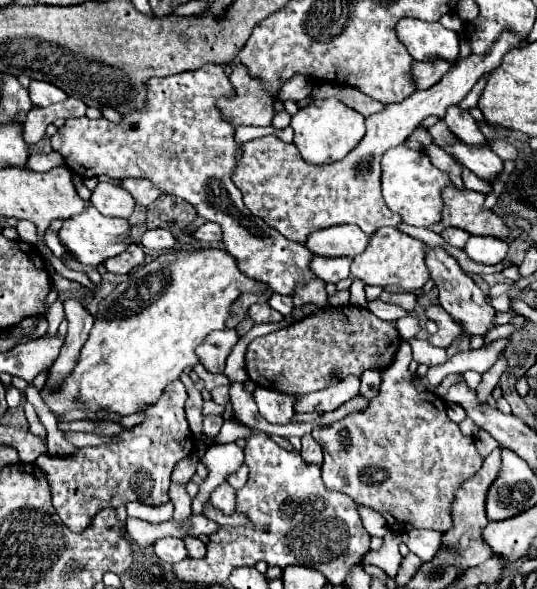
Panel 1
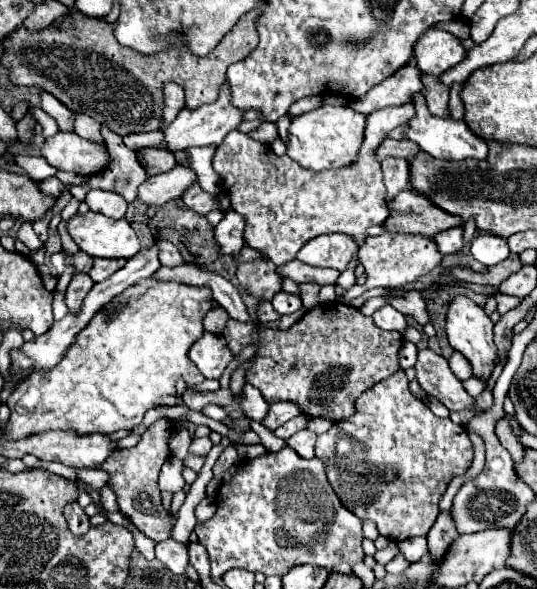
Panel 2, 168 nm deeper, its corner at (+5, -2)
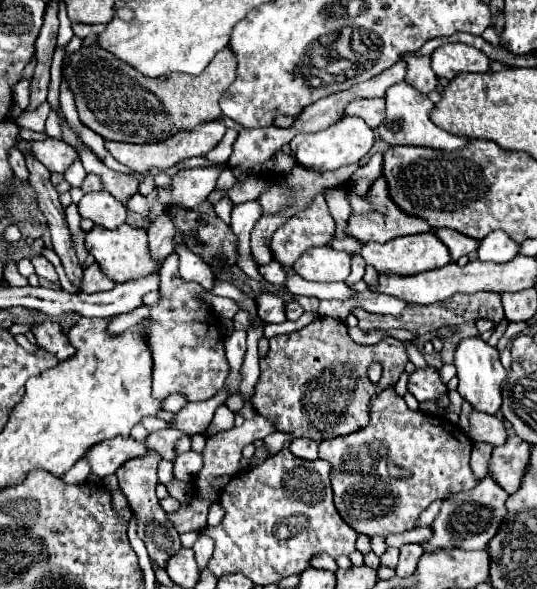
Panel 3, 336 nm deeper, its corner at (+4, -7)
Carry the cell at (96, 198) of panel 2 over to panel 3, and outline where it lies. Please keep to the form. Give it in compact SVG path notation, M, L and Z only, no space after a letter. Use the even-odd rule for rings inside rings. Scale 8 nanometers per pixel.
M89 192L79 202L81 218L89 218L97 226L119 228L125 222L127 208L109 192Z

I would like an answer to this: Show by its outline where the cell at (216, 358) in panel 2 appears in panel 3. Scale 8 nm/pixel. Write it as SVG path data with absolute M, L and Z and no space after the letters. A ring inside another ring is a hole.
M169 254L161 266L159 302L151 306L139 306L127 314L119 314L109 320L109 334L123 334L127 328L147 324L147 344L151 346L153 360L153 398L165 400L169 394L183 394L189 402L199 402L215 396L227 378L229 364L223 350L222 326L209 304L201 300L203 288L195 282L183 282L179 278L177 254Z

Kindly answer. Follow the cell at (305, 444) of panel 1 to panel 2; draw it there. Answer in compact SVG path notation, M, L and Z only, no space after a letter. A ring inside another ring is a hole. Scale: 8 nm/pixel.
M304 429L304 431L298 431L294 433L290 439L288 439L288 445L304 459L312 459L314 457L314 441L316 441L316 433Z

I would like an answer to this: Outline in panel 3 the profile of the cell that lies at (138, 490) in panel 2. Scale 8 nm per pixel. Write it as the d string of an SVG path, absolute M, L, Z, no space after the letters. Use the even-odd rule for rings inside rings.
M149 450L145 456L135 458L125 462L119 470L117 470L117 478L119 478L119 488L121 492L127 496L127 502L131 506L131 510L137 514L139 518L139 526L137 526L137 534L139 538L145 542L149 558L153 564L157 564L159 568L167 566L167 558L171 558L171 554L177 554L177 550L181 550L181 542L179 542L179 534L173 528L173 524L165 518L165 510L159 506L159 500L155 496L155 486L157 486L157 464L159 464L161 456L153 450Z

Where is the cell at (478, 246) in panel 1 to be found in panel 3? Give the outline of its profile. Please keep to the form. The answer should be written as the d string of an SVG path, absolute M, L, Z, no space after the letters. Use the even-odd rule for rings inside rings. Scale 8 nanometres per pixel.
M495 230L481 240L477 254L481 260L507 262L519 254L519 248L521 244L515 244L515 240L509 234L505 234L503 230Z

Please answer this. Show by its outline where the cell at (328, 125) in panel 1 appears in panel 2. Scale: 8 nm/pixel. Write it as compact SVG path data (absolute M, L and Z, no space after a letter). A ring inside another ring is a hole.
M322 105L314 111L298 115L292 119L288 129L288 155L302 167L312 171L326 171L350 165L364 137L366 115L346 107L346 105Z

